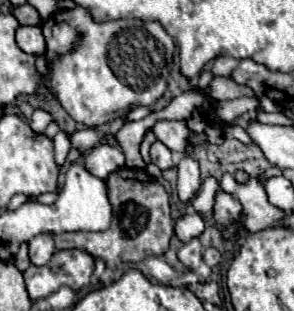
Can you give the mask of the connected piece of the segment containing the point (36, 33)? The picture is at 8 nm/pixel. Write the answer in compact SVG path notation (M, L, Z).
M18 27L16 41L18 41L18 47L26 53L42 55L46 51L46 43L40 27Z

